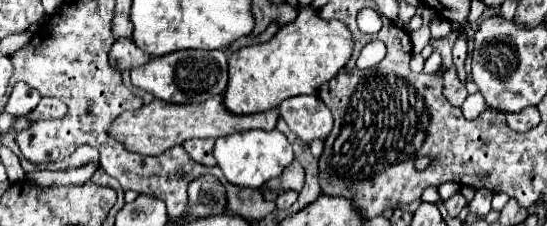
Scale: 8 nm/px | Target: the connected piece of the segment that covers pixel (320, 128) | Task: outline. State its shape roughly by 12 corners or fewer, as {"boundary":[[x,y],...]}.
{"boundary":[[316,95],[280,103],[280,115],[304,141],[324,141],[334,119]]}

